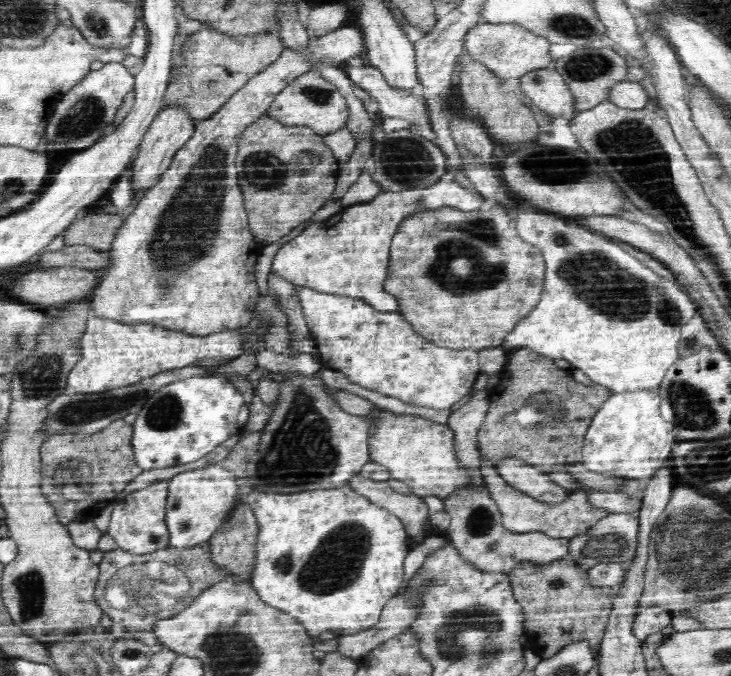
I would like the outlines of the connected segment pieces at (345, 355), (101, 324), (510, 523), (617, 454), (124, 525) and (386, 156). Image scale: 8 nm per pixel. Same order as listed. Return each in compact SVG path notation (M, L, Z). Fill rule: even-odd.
M275 272L268 274L267 286L280 298L295 295L300 299L321 366L339 370L350 382L408 404L435 409L450 409L474 391L472 386L481 373L478 351L439 347L418 335L397 311L380 312L362 299L296 286Z
M90 317L87 323L85 334L78 340L78 347L81 348L81 360L78 360L68 378L66 378L66 392L71 393L97 393L113 388L125 387L134 384L143 378L154 376L161 370L182 368L192 365L198 359L226 359L228 362L246 353L243 352L243 342L248 336L257 334L240 334L235 330L221 331L208 336L191 336L180 332L166 331L161 327L154 327L152 324L123 324L111 319Z
M480 456L480 475L484 480L485 488L489 491L501 512L503 527L515 533L527 533L538 531L550 538L571 539L585 533L594 523L602 517L608 516L604 509L592 507L588 498L587 490L580 489L572 492L564 502L560 504L546 504L536 501L530 495L516 490L510 486L492 465L492 461Z
M640 389L621 393L612 392L604 404L593 416L582 444L581 463L592 472L608 472L610 476L622 478L652 478L654 472L670 458L672 448L678 442L674 427L669 424L660 412L661 398L659 391L654 389Z
M159 480L136 489L118 502L111 513L108 529L118 547L143 555L169 547L170 533L165 521L167 496L168 480Z
M408 130L384 133L386 142L382 148L373 146L372 155L376 162L376 172L371 177L383 192L407 192L411 189L424 189L437 184L440 176L446 174L446 155L434 142L420 134L410 134Z

